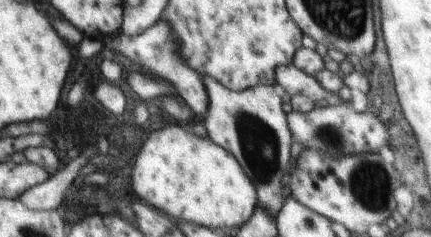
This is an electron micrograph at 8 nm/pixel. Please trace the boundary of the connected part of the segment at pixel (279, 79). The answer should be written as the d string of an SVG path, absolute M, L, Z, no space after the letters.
M292 63L276 68L275 82L281 92L286 91L291 97L304 95L316 102L326 100L328 105L342 103L338 95L329 93L313 76L302 72Z

